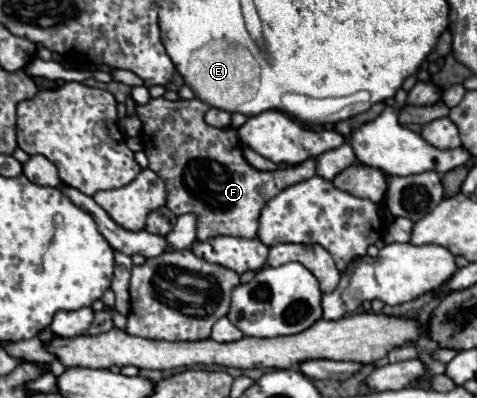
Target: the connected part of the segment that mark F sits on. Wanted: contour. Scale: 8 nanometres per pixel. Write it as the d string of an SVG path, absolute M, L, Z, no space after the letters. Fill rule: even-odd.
M151 98L147 104L137 106L137 116L143 124L139 138L149 158L149 168L165 182L165 206L175 216L197 216L197 240L213 236L255 238L261 208L281 190L315 176L315 162L305 160L299 166L275 172L255 170L243 156L237 130L207 126L203 120L207 110L209 106L197 98L175 102ZM169 148L175 148L175 156L169 156Z

